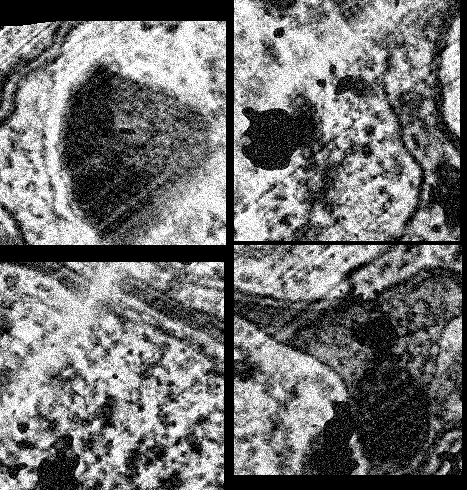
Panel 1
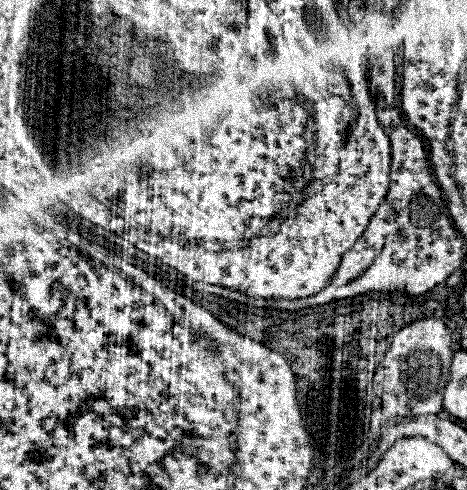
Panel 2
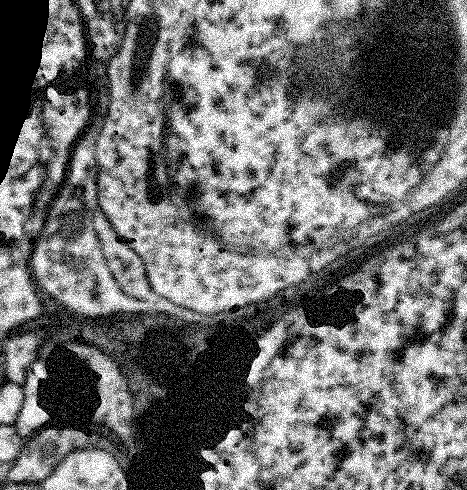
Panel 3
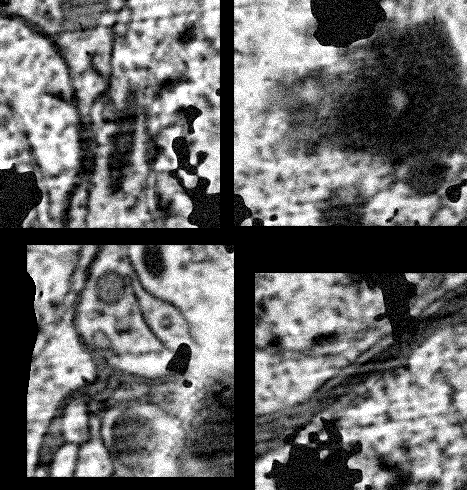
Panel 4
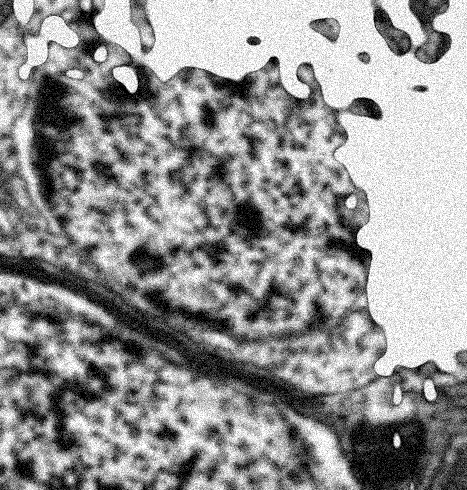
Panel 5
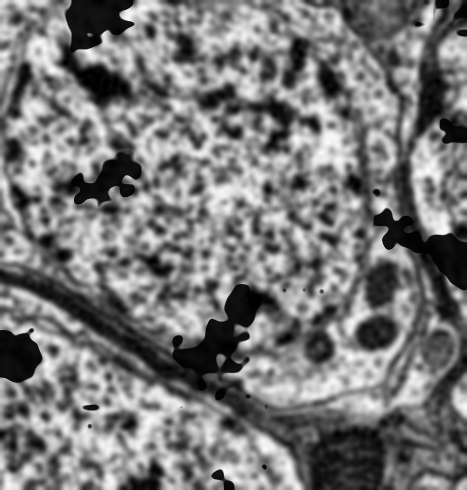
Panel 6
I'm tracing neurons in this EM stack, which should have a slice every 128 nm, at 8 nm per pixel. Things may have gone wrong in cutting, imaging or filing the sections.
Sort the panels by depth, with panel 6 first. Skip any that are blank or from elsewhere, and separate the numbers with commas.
6, 5, 4, 3, 2, 1

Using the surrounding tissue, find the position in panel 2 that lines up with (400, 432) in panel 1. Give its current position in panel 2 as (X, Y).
(344, 419)

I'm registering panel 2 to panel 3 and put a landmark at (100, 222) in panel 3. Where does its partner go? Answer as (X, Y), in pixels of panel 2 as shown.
(391, 221)

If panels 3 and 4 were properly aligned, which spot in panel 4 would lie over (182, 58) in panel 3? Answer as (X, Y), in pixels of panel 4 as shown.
(169, 95)

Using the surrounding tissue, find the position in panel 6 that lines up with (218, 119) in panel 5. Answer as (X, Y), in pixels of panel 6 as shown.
(196, 128)

